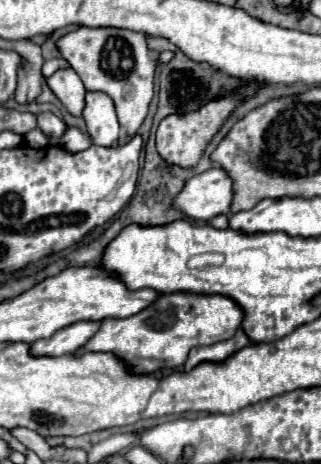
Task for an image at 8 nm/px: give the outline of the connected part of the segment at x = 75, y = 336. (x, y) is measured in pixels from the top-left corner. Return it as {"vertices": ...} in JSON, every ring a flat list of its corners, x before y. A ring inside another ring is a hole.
{"vertices":[[83,320,81,324,71,324,69,328,61,328,51,338,37,340,31,344,31,352,35,356,63,356,79,350,91,336,101,328,101,322]]}

